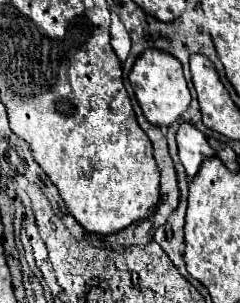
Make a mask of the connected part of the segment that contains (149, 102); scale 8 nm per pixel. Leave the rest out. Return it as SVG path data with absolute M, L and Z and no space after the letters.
M146 50L146 54L140 54L136 58L128 78L130 78L132 90L136 94L136 100L142 108L144 116L156 126L170 126L190 106L190 90L184 80L182 64L174 56L170 56L162 50Z

